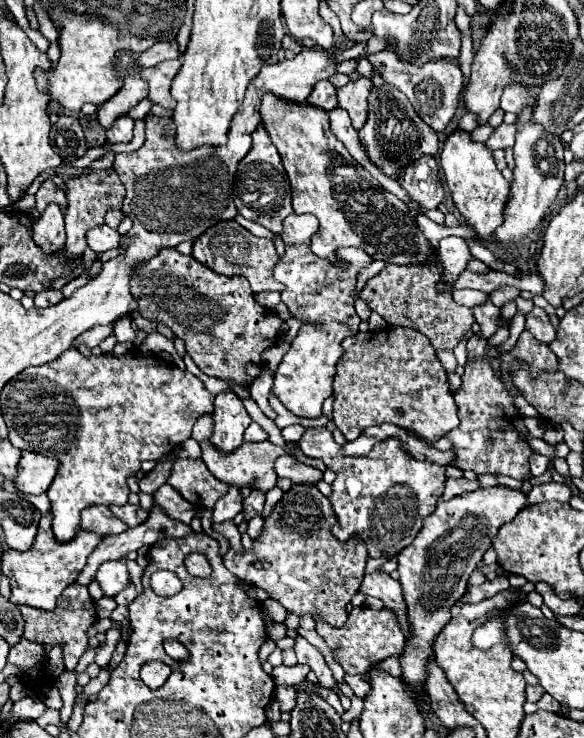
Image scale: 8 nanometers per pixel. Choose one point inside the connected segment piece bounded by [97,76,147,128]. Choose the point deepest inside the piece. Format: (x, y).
(134, 89)

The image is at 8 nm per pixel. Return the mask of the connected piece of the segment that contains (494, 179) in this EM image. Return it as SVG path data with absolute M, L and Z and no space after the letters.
M455 130L447 136L443 144L441 168L451 190L453 202L465 216L465 222L469 222L477 230L479 238L489 240L491 232L503 222L503 204L507 202L509 188L509 182L501 176L501 172L495 166L491 150L487 150L487 146L481 142L473 142L469 132Z

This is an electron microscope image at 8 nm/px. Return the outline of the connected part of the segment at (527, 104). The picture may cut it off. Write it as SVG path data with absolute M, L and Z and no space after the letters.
M507 86L501 96L501 108L517 116L525 108L535 108L535 106L537 106L537 92L523 88L523 86Z

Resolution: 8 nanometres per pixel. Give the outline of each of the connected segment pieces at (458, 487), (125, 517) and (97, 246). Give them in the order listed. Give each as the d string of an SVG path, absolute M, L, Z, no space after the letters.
M449 478L445 484L445 492L443 492L443 500L451 500L455 494L463 494L463 492L473 492L479 488L477 480L467 480L467 478Z
M123 504L123 506L109 506L111 508L111 512L117 516L117 518L121 518L129 528L133 528L133 526L137 526L137 524L141 524L145 518L147 518L147 512L145 510L141 510L139 506L133 506L133 504Z
M101 224L101 226L91 228L85 234L85 238L87 238L89 248L95 250L97 254L101 254L105 250L111 250L111 248L115 248L119 244L119 232L113 230L113 228L109 228L107 224Z

